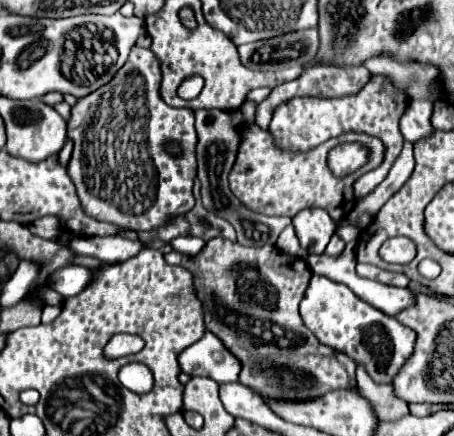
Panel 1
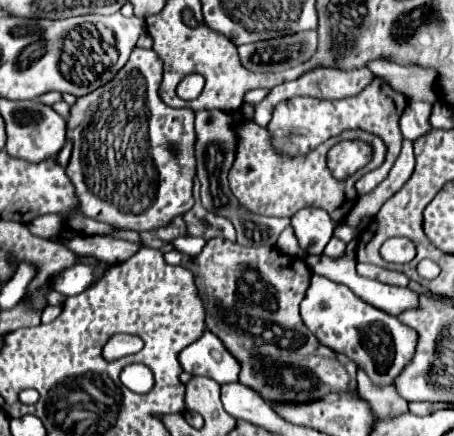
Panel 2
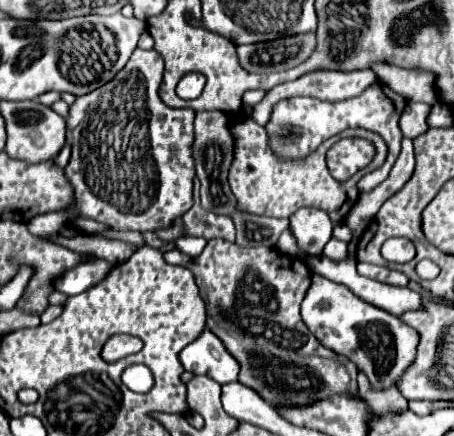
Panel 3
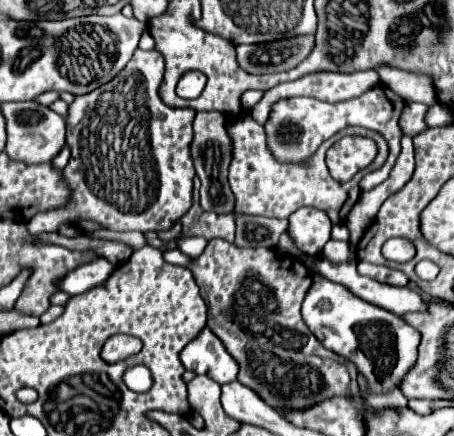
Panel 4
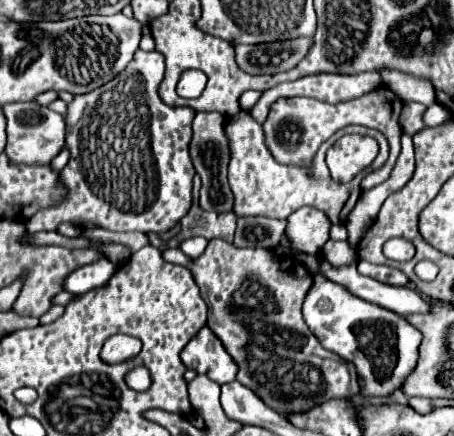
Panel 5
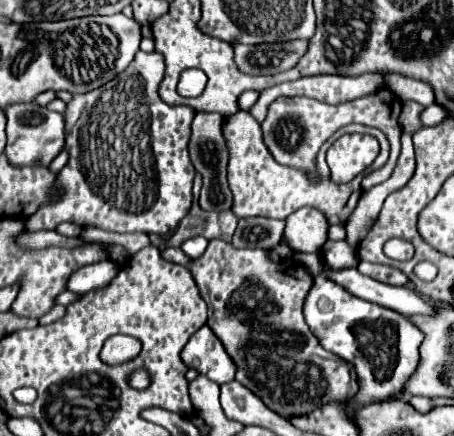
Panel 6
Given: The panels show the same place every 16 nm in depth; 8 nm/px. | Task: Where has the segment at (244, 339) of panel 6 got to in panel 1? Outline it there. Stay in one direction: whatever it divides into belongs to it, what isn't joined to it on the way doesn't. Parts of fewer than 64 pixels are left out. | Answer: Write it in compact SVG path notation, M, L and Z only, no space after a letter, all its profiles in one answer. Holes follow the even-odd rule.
M212 238L202 252L188 258L176 250L164 254L168 264L184 266L192 272L200 300L204 300L206 330L216 334L224 346L240 360L240 382L268 400L316 400L328 392L357 387L356 363L341 352L320 344L316 336L304 326L298 304L308 288L312 270L304 258L280 252L276 246L248 248L226 238Z

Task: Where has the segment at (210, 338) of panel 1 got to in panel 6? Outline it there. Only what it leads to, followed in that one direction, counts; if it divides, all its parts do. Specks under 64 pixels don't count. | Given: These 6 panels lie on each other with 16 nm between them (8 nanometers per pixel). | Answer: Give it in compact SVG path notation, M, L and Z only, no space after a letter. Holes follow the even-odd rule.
M202 326L192 334L180 356L188 368L196 368L202 376L212 378L216 384L234 380L236 366L208 326Z

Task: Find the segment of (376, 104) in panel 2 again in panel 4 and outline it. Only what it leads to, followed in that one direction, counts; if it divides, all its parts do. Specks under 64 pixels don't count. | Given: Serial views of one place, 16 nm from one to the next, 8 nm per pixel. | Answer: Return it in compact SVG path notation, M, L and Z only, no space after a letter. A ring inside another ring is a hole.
M384 84L364 92L360 98L352 98L352 100L344 100L344 102L336 102L336 104L322 102L316 98L284 98L272 106L270 116L264 124L266 142L278 162L304 164L310 160L310 156L314 156L314 152L318 150L318 146L324 140L328 140L330 136L334 136L338 130L342 130L346 126L368 126L372 130L378 130L390 146L390 156L382 168L368 173L360 181L360 190L368 191L390 176L394 162L400 154L402 130L398 126L398 118L400 118L402 108L404 108L404 100Z

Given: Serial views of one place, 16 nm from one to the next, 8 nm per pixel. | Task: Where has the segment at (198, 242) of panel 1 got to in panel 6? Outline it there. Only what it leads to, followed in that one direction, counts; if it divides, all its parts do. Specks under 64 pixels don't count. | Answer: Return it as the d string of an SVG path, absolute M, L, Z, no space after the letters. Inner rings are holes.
M196 236L196 238L186 240L180 248L182 248L182 250L184 250L184 254L188 254L190 258L200 258L200 256L204 254L206 246L208 246L208 240L206 240L206 238L202 238L202 236Z

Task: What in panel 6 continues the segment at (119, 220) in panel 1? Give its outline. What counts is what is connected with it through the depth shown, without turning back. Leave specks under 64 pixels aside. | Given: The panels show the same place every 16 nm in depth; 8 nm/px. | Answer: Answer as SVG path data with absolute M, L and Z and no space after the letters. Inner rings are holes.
M140 50L126 72L88 94L72 96L64 112L68 162L56 176L56 188L64 188L64 196L60 196L58 202L52 200L52 204L42 204L42 208L28 218L28 230L54 230L60 222L74 222L82 228L94 226L110 232L154 230L154 234L162 236L178 226L192 206L192 182L196 170L188 158L186 146L196 112L188 106L168 106L160 100L156 88L160 86L162 76L164 58Z

